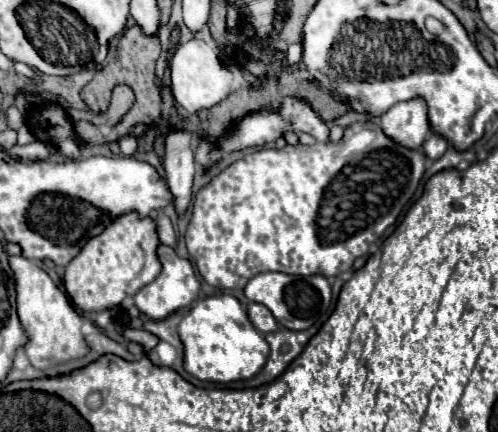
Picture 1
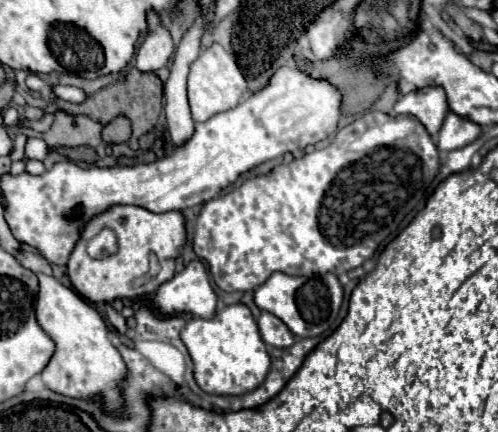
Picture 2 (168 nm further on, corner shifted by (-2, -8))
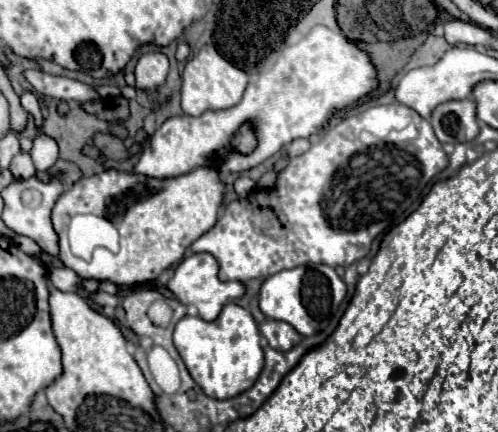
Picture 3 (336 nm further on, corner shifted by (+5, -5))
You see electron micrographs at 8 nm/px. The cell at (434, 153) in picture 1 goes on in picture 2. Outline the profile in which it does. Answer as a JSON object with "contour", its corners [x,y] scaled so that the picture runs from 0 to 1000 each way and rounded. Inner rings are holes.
{"contour":[[[902,259],[894,269],[890,296],[878,310],[878,343],[886,352],[906,352],[906,347],[938,338],[962,310],[966,310],[966,292],[958,292],[958,287],[950,287],[942,278],[930,278],[918,264]]]}

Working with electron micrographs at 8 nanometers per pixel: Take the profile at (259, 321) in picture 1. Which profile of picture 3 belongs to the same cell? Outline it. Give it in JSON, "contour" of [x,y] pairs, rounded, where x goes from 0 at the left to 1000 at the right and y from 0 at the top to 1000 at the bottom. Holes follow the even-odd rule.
{"contour":[[[534,738],[530,748],[522,748],[522,771],[538,785],[542,803],[558,813],[578,813],[590,799],[598,799],[606,785],[586,752],[570,743],[550,743],[550,738]]]}

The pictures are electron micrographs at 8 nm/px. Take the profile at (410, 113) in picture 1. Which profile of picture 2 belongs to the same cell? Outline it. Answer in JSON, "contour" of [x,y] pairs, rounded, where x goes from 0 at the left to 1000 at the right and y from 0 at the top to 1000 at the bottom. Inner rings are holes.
{"contour":[[[841,204],[833,213],[805,222],[793,241],[793,269],[833,269],[857,296],[861,315],[873,315],[882,306],[898,259],[902,245],[890,204]]]}

